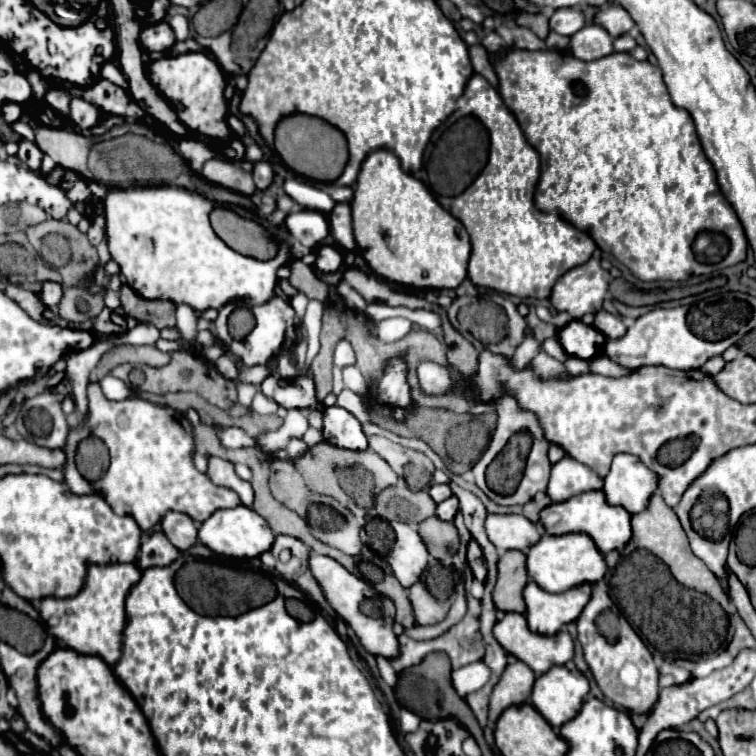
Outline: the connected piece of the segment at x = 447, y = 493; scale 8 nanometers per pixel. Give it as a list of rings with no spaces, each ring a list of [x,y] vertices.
[[[432,485],[432,487],[428,489],[428,493],[430,493],[430,497],[432,497],[436,503],[452,497],[452,491],[450,491],[448,485]]]

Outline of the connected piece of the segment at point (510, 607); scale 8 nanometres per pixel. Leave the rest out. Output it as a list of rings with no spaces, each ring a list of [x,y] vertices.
[[[506,551],[498,559],[498,581],[492,591],[492,599],[498,611],[524,613],[526,605],[522,589],[528,583],[526,555],[520,551]]]

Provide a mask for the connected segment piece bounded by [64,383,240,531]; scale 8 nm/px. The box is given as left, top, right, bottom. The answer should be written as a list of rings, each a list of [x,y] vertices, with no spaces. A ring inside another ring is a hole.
[[[98,383],[88,385],[88,415],[85,423],[78,429],[71,429],[66,439],[66,465],[64,481],[74,495],[100,495],[112,507],[116,515],[130,515],[140,529],[148,531],[160,523],[166,511],[178,511],[190,515],[196,523],[206,521],[214,511],[240,505],[234,491],[214,485],[204,473],[192,465],[192,425],[188,431],[180,425],[176,413],[168,407],[154,405],[150,401],[128,397],[124,401],[108,401]],[[89,435],[100,437],[110,449],[110,469],[100,481],[86,481],[72,469],[74,453],[80,441]]]

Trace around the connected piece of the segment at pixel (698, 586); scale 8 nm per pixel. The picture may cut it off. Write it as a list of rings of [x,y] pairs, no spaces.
[[[654,493],[654,495],[650,497],[650,503],[648,503],[646,511],[640,511],[638,515],[632,515],[632,531],[634,531],[634,535],[632,535],[630,543],[628,543],[626,549],[624,549],[626,555],[628,555],[630,551],[634,551],[634,549],[648,549],[648,551],[652,551],[656,557],[660,557],[660,559],[670,567],[674,579],[676,579],[680,585],[692,587],[692,589],[696,589],[696,591],[702,591],[702,593],[710,595],[712,599],[716,599],[716,601],[724,607],[726,613],[734,613],[734,605],[730,603],[730,599],[728,599],[722,583],[720,583],[718,577],[706,567],[706,563],[702,563],[702,559],[698,559],[698,557],[690,551],[686,533],[682,531],[682,525],[680,525],[680,521],[678,521],[676,513],[664,503],[664,499],[662,499],[658,493]]]

